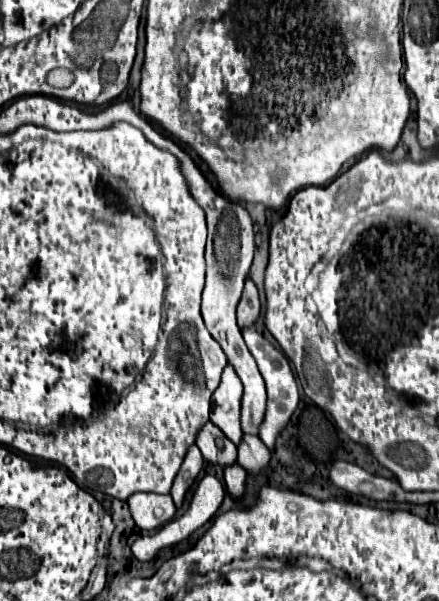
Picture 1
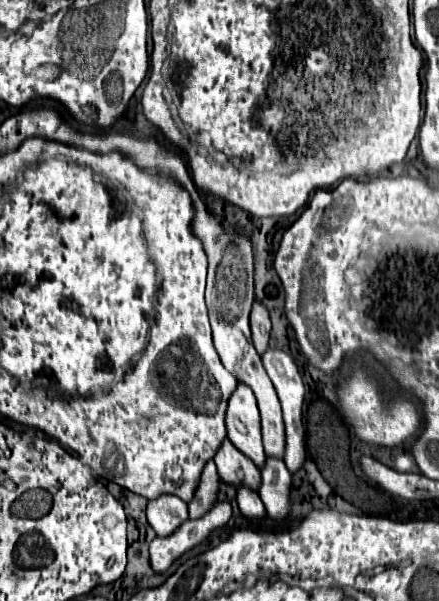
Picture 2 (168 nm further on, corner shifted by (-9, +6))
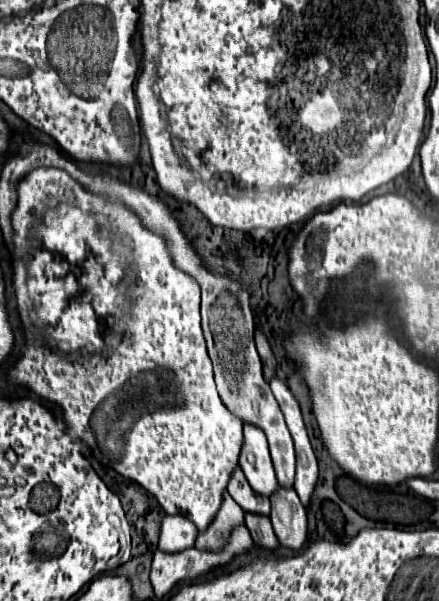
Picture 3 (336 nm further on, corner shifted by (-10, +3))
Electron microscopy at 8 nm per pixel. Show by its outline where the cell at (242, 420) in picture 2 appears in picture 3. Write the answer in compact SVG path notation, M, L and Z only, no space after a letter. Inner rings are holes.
M244 424L244 444L240 450L240 468L246 474L250 486L264 496L270 496L278 488L278 480L272 468L268 442L262 430L254 424Z

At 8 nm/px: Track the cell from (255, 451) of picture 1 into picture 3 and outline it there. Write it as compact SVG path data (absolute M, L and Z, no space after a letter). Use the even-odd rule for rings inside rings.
M280 486L270 496L270 520L274 526L274 532L282 546L288 546L292 550L300 550L306 540L306 510L294 492L294 488Z

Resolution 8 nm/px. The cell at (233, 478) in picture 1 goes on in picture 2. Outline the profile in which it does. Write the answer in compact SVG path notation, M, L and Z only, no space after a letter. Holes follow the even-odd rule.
M243 487L237 489L237 503L239 503L241 513L247 519L265 519L267 517L265 507L263 507L259 495L257 493L251 493L249 489L243 489Z

